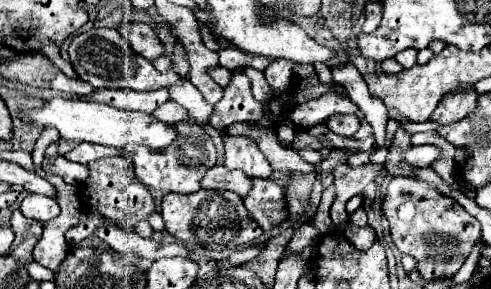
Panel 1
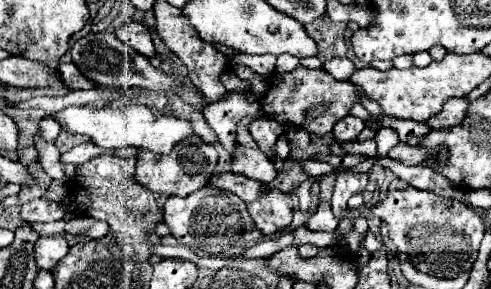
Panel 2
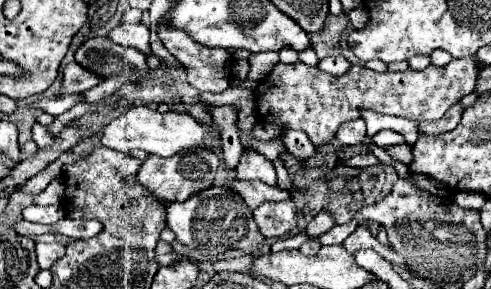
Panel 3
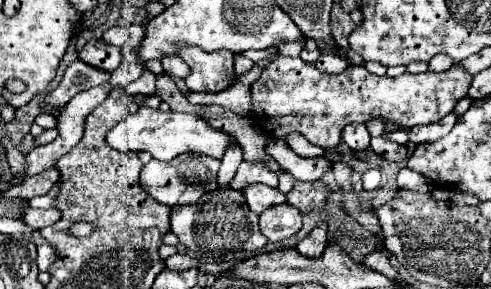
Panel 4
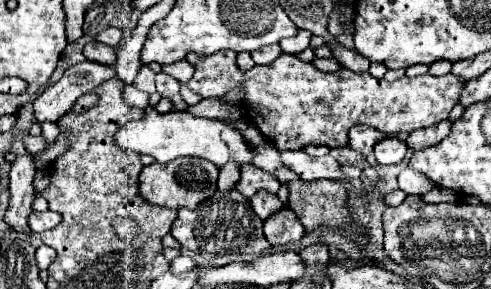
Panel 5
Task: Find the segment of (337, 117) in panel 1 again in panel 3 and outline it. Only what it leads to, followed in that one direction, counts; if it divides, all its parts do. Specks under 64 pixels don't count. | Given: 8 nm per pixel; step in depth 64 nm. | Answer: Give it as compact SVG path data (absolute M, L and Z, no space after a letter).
M352 120L348 124L340 126L340 132L336 134L336 138L346 144L346 146L354 146L354 144L362 144L366 142L366 124L364 120Z

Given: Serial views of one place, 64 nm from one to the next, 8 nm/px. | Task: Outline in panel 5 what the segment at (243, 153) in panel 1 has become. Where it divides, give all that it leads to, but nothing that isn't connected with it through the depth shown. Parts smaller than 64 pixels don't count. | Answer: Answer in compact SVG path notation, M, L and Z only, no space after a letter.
M248 164L248 168L242 168L240 172L242 172L242 180L240 180L240 184L236 186L236 190L238 190L242 196L246 196L248 200L250 200L254 194L258 194L258 192L278 194L280 182L278 182L272 174L260 170L260 168L252 166L252 164Z

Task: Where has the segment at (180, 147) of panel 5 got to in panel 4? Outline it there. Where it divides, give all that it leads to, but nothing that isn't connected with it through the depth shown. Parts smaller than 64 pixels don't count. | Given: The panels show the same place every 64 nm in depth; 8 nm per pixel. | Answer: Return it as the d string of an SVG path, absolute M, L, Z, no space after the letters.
M142 106L138 114L122 120L120 124L116 124L108 136L106 136L108 144L120 152L150 152L152 158L168 162L180 154L186 152L194 152L194 154L204 154L210 158L218 158L222 160L224 152L238 144L234 136L230 136L228 132L216 130L210 124L206 124L200 116L196 114L182 114L182 112L162 112L162 110L154 110L148 106Z

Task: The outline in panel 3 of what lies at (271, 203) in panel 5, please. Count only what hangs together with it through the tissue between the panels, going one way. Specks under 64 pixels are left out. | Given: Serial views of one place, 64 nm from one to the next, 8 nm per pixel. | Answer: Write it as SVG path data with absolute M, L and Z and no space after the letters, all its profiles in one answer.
M234 180L230 184L230 188L234 192L238 192L252 210L258 208L260 204L264 204L264 202L278 202L278 200L290 198L290 192L280 190L278 186L268 186L268 184L258 182L258 180L252 180L252 182L250 180L248 182L246 180Z

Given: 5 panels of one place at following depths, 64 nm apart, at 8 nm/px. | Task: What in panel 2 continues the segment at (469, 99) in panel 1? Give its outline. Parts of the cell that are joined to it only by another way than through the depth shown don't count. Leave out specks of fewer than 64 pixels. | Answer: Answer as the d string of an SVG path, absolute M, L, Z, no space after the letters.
M460 98L460 100L448 100L448 104L444 104L444 112L440 112L440 116L434 116L432 120L428 120L428 128L430 130L446 130L446 128L454 128L462 122L464 112L468 108L468 100Z

